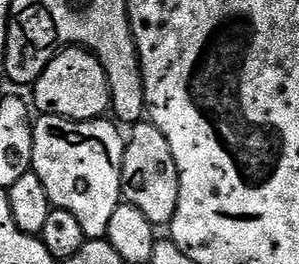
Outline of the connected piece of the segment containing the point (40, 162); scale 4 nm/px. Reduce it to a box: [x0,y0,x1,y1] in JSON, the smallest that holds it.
[32,115,127,240]

